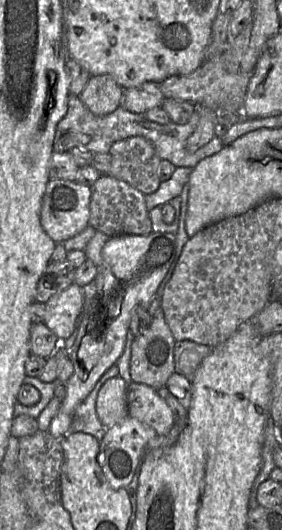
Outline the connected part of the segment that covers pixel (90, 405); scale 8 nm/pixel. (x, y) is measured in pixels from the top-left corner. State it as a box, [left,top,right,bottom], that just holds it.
[70,364,119,444]

